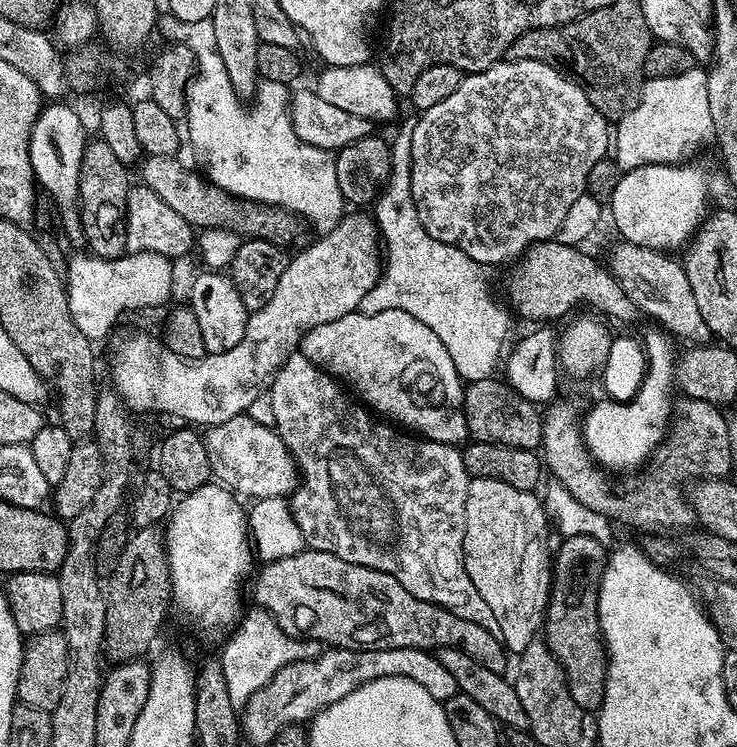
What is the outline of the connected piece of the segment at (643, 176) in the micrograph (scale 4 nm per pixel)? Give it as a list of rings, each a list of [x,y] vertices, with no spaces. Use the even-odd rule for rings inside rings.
[[[683,163],[646,165],[638,169],[625,171],[618,182],[616,212],[624,216],[624,232],[628,238],[648,238],[669,240],[674,247],[683,249],[696,235],[704,217],[709,215],[708,208],[708,180],[700,168],[684,168]]]

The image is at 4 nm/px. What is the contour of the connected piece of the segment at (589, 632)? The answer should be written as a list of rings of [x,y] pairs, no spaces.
[[[560,552],[554,556],[554,584],[564,591],[564,609],[560,612],[560,629],[556,632],[555,655],[566,665],[573,695],[579,703],[603,705],[609,665],[605,638],[600,630],[597,579],[584,578],[584,562],[580,557]]]

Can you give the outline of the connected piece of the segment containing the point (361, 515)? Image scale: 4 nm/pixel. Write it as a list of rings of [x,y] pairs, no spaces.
[[[296,351],[285,363],[282,371],[279,373],[278,384],[284,387],[284,400],[288,403],[288,412],[292,415],[292,420],[296,423],[297,430],[300,431],[301,442],[308,447],[309,452],[309,456],[302,460],[302,479],[299,481],[296,491],[290,497],[292,515],[295,516],[298,526],[304,531],[307,543],[313,549],[322,552],[333,552],[334,555],[341,556],[342,558],[350,555],[355,557],[355,560],[364,561],[365,564],[380,565],[380,568],[393,568],[398,572],[408,572],[410,573],[410,582],[413,582],[414,586],[418,588],[416,592],[417,597],[428,601],[436,601],[437,604],[461,613],[468,620],[487,625],[489,623],[488,619],[492,615],[494,616],[494,609],[489,604],[487,598],[481,594],[480,587],[473,582],[472,573],[468,571],[466,563],[468,494],[470,491],[470,479],[468,480],[468,476],[470,477],[470,472],[466,467],[466,460],[462,455],[461,449],[459,452],[456,449],[459,447],[453,446],[451,443],[425,438],[420,434],[409,434],[407,431],[393,426],[387,419],[373,414],[363,403],[360,403],[361,405],[355,404],[344,393],[345,385],[337,377],[333,376],[331,372],[315,364],[309,356],[305,356],[303,351]]]

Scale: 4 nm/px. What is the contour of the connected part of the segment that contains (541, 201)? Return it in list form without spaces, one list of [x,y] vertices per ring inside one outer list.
[[[505,58],[498,64],[491,64],[489,68],[483,68],[481,72],[465,75],[458,90],[454,90],[454,94],[450,94],[450,98],[438,102],[438,106],[423,109],[421,116],[424,117],[416,124],[416,133],[412,136],[412,156],[416,159],[412,164],[412,180],[420,187],[420,192],[424,195],[422,208],[426,213],[427,223],[433,229],[441,228],[441,230],[436,229],[441,233],[449,232],[449,234],[444,234],[457,241],[469,240],[472,244],[481,244],[488,251],[485,256],[482,256],[485,265],[504,264],[507,260],[514,259],[515,256],[523,257],[525,252],[537,241],[553,239],[562,226],[566,214],[569,213],[570,206],[586,192],[590,170],[594,166],[594,162],[603,160],[609,155],[610,130],[608,134],[607,120],[609,117],[601,111],[597,101],[593,99],[583,83],[577,82],[571,75],[563,76],[559,70],[561,71],[555,63],[547,60],[509,60]]]

